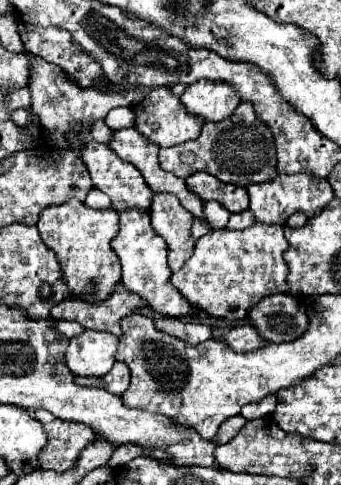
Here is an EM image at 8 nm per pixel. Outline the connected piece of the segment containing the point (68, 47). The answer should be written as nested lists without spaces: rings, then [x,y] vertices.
[[[20,23],[18,33],[28,53],[62,67],[72,79],[76,77],[80,85],[90,87],[96,77],[104,77],[100,65],[92,57],[76,49],[76,45],[70,41],[68,31],[58,27],[28,27]]]

